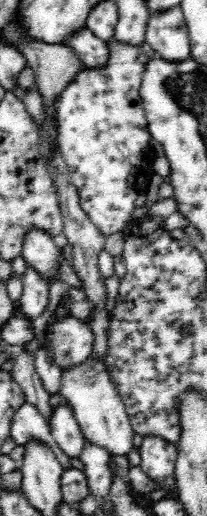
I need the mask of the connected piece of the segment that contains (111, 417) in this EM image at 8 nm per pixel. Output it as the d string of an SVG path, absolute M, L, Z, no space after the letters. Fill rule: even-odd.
M88 357L83 365L74 370L63 373L63 389L69 404L72 406L74 417L77 419L84 440L102 450L106 450L112 457L127 457L137 447L134 444L134 428L126 412L124 404L118 395L116 386L112 384L106 363Z

